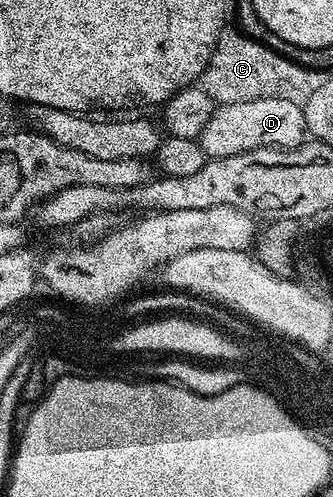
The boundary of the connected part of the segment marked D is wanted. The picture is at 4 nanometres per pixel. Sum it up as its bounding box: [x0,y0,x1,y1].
[200,99,306,157]

